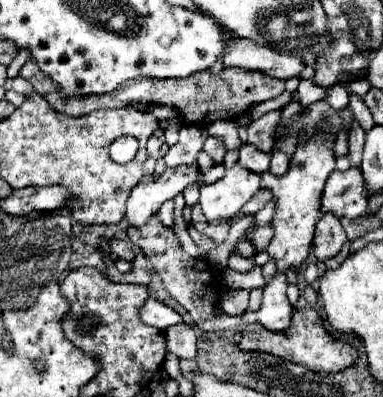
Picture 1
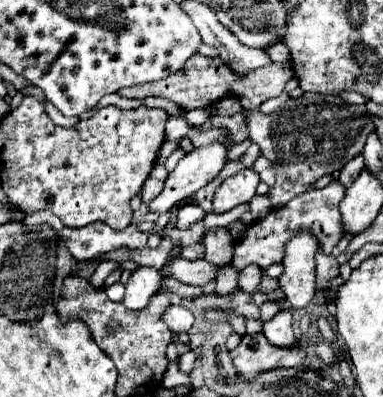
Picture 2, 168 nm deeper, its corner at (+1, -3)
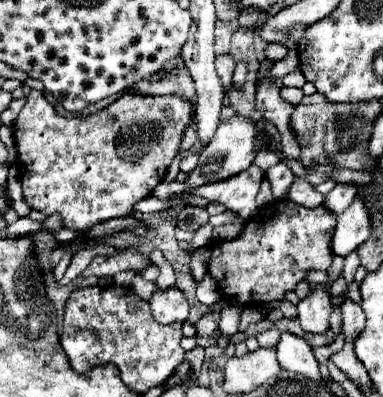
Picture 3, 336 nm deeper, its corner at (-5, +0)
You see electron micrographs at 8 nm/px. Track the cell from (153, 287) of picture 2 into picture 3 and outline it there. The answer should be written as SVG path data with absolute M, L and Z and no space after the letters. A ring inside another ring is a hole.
M170 286L166 290L156 290L152 298L148 300L152 316L160 324L172 324L172 322L186 322L188 318L188 300L184 298L182 290L176 286Z

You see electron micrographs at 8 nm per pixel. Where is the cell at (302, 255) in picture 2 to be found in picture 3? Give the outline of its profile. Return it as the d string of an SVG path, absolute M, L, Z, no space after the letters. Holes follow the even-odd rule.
M312 286L308 296L298 304L298 318L306 332L322 334L328 328L330 318L330 294L322 286Z

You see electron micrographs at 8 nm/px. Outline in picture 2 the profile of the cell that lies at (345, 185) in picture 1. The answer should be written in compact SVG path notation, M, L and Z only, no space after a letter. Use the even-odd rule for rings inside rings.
M332 181L328 187L324 189L314 189L310 193L304 193L300 197L294 197L288 205L272 209L266 217L254 221L248 229L246 235L234 245L234 257L232 257L232 267L236 271L244 269L246 265L258 265L262 271L266 271L270 265L282 263L284 259L284 251L286 251L286 243L302 231L312 233L318 239L318 247L324 253L332 253L332 249L336 247L336 243L342 239L342 223L340 223L340 211L338 211L338 203L344 197L344 187L338 181Z

